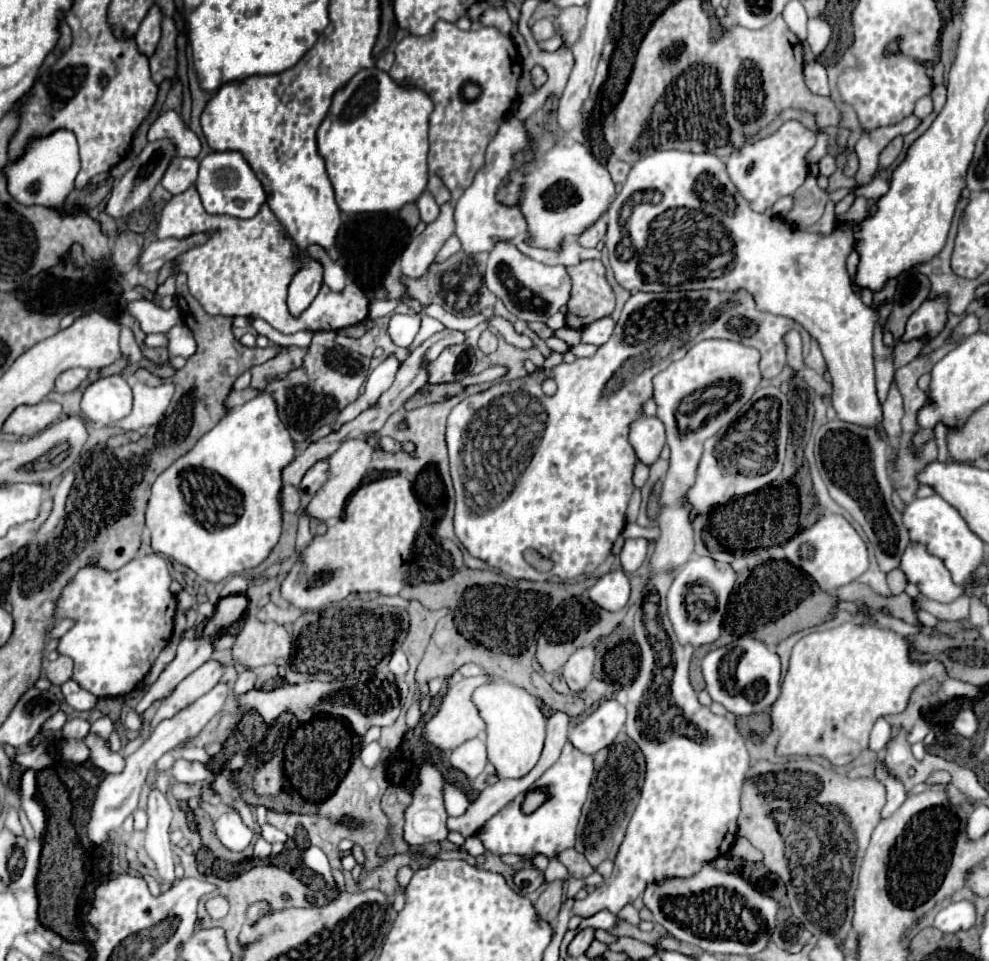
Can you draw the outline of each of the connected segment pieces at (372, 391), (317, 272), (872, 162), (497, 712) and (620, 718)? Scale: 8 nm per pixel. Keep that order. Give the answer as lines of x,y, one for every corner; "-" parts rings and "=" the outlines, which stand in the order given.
388,355
386,361
382,361
382,363
368,375
364,393
362,393
354,403
350,403
348,407
344,407
344,409
340,411
334,429
338,429
342,423
354,419
358,413
362,413
364,409
368,409
370,405
374,405
374,403
378,401
378,397
394,383
394,375
396,375
398,367
400,367
400,361
396,359
396,355
=
306,259
300,273
292,279
292,285
288,287
288,309
296,317
300,315
316,297
318,289
322,285
322,265
314,259
=
910,115
906,117
904,121
896,123
896,125
888,125
888,127
878,127
876,131
872,131
870,135
864,135
858,143
856,143
856,155
858,155
858,161
860,161
860,167
858,167
858,173
856,173
856,179
858,179
858,185
866,185
872,181
874,177
874,171
878,169
878,155
880,151
896,137
896,135
906,135
910,133
916,125
920,123
918,117
=
496,679
494,683
476,689
472,699
486,721
488,761
494,765
496,775
512,779
528,775
536,767
546,739
546,717
542,715
536,699
504,679
=
610,699
610,701
604,701
584,721
580,721
570,731
568,739
578,751
586,755
594,755
616,739
616,735
624,727
624,721
626,721
624,707
618,701

